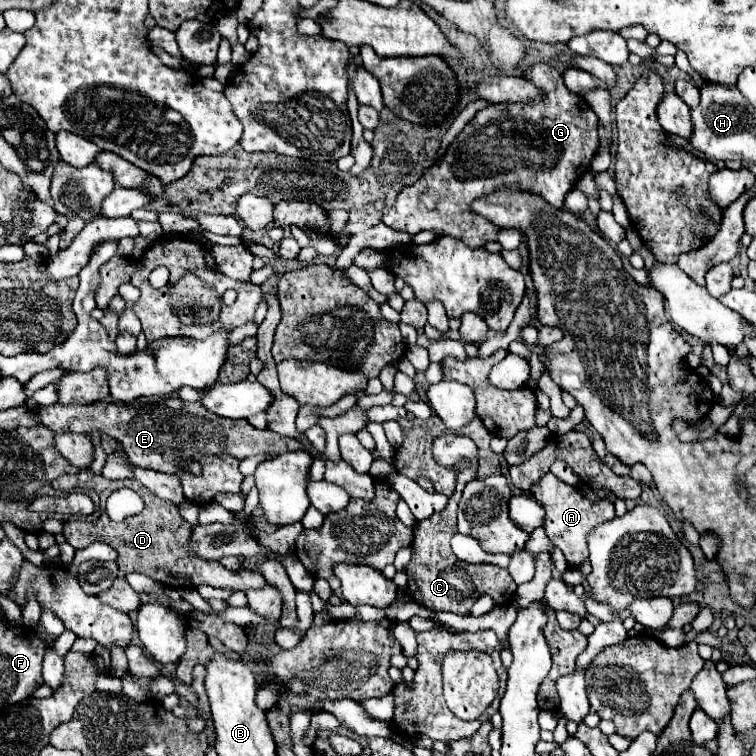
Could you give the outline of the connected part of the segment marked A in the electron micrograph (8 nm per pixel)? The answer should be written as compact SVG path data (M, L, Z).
M547 472L537 484L531 486L531 494L533 498L545 508L547 512L547 518L545 518L545 532L549 536L549 540L563 550L569 566L577 566L581 564L587 556L589 556L589 550L587 550L587 532L591 532L591 528L615 518L615 508L609 500L599 500L599 502L593 502L589 500L581 490L577 490L575 486L569 486L565 482L561 482L555 474Z

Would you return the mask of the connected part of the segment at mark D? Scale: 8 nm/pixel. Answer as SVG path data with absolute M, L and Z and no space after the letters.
M85 472L85 474L81 474L81 482L83 482L83 476L87 476L83 486L93 488L101 496L101 500L107 500L109 494L119 488L131 488L143 498L145 508L137 516L125 518L123 522L113 522L109 516L101 516L95 522L67 520L63 524L63 536L75 550L85 548L93 542L105 542L117 552L117 566L121 572L125 572L125 574L141 572L169 588L197 588L201 584L209 584L209 586L217 586L217 588L249 590L249 588L265 586L265 578L261 574L255 574L249 570L231 572L231 570L223 568L219 562L199 560L199 556L191 556L191 552L187 552L187 540L191 536L191 526L179 516L179 508L175 504L161 500L155 494L147 492L147 488L143 488L143 484L139 484L137 480L107 480L103 476Z

